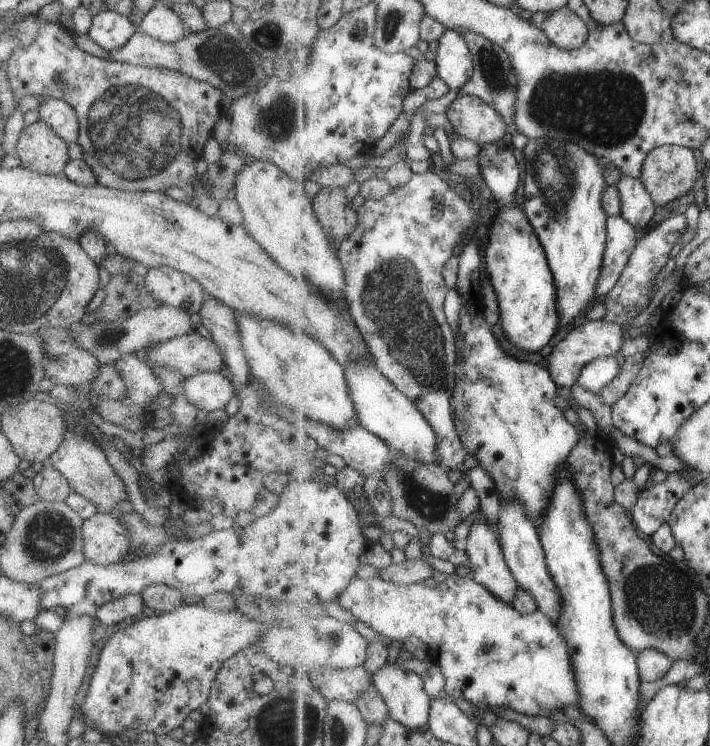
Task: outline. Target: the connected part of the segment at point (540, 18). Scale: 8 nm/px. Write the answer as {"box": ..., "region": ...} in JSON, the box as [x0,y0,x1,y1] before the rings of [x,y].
{"box":[530,6,589,50],"region":[[[568,6],[553,12],[539,11],[532,14],[530,21],[565,50],[579,50],[589,40],[588,24]]]}

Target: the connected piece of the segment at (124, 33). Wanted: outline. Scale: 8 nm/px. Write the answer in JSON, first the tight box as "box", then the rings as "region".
{"box":[87,11,136,51],"region":[[[113,11],[92,15],[87,36],[96,44],[111,51],[123,46],[136,31],[126,16]]]}

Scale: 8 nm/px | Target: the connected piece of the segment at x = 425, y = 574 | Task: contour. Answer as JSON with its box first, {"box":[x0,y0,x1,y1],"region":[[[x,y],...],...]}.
{"box":[381,555,437,585],"region":[[[422,555],[418,559],[408,560],[405,559],[401,564],[390,565],[386,567],[384,570],[381,569],[381,579],[385,581],[390,581],[393,583],[398,583],[399,585],[411,585],[414,583],[423,583],[428,578],[433,576],[433,573],[437,572],[433,570],[433,566],[431,564],[427,564],[425,562],[425,557]]]}

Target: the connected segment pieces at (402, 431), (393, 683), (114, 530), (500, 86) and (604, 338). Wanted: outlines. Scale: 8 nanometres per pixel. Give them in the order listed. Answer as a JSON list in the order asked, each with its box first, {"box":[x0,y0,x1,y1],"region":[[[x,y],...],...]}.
[{"box":[344,353,438,463],"region":[[[371,353],[351,359],[344,368],[348,392],[360,424],[386,441],[391,450],[405,452],[425,463],[437,463],[438,439],[419,408],[378,367]]]},{"box":[373,662,432,730],"region":[[[395,662],[376,673],[373,684],[383,696],[392,720],[410,730],[428,726],[432,700],[425,692],[421,676],[402,670]]]},{"box":[83,513,131,565],"region":[[[96,513],[83,517],[83,556],[94,565],[110,565],[131,552],[129,534],[113,514]]]},{"box":[458,30,519,133],"region":[[[459,30],[463,34],[463,38],[467,38],[471,52],[475,58],[475,74],[473,78],[465,84],[464,87],[458,92],[458,95],[475,95],[483,99],[489,106],[493,106],[503,120],[507,122],[507,128],[510,133],[515,132],[517,124],[515,124],[515,114],[517,114],[517,88],[519,88],[519,78],[517,72],[513,68],[513,62],[504,48],[499,44],[491,42],[490,39],[473,32],[473,30]]]},{"box":[549,319,629,387],"region":[[[606,319],[589,320],[582,326],[577,326],[561,340],[554,348],[551,356],[549,356],[549,371],[554,382],[559,387],[567,387],[578,383],[580,374],[586,367],[597,358],[613,357],[623,346],[625,340],[625,331],[629,328],[618,325]]]}]

